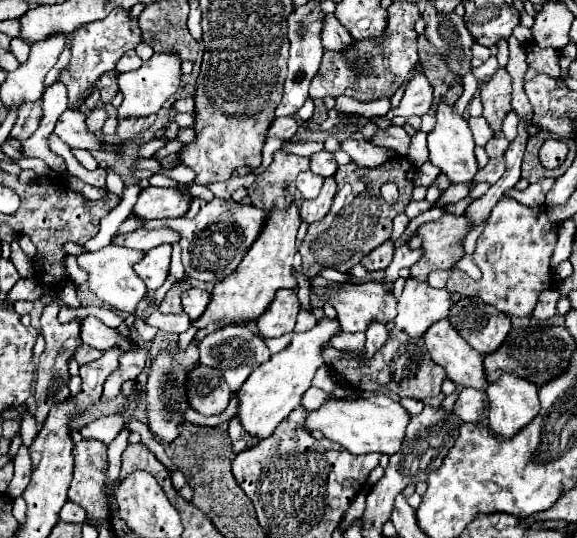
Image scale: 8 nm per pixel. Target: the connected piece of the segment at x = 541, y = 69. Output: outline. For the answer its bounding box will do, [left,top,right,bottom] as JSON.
[526,42,560,80]

